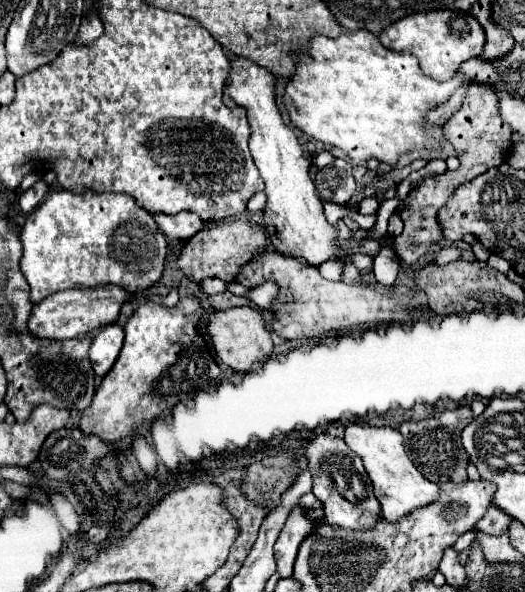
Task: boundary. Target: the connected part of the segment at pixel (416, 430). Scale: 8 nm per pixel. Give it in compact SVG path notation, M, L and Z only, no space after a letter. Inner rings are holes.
M457 407L453 411L443 411L435 417L419 419L419 421L407 421L399 427L401 435L405 437L405 451L409 459L415 463L415 467L433 483L441 485L445 481L463 483L467 479L467 453L461 445L461 431L465 425L473 421L473 413L469 407Z

